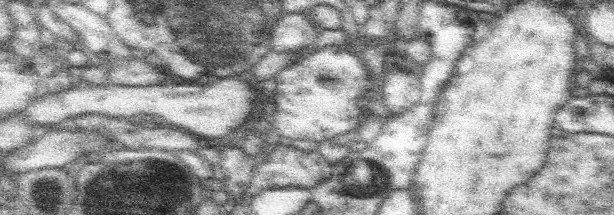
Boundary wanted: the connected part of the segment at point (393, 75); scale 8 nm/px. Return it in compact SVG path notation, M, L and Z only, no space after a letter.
M394 63L389 65L385 74L385 97L383 101L394 115L400 116L413 107L421 97L421 75L418 71L407 70Z

